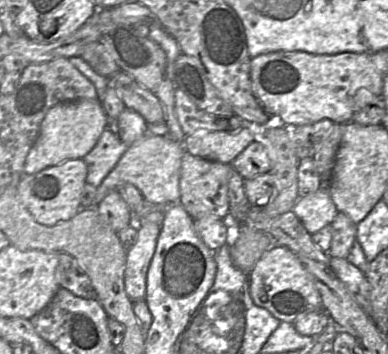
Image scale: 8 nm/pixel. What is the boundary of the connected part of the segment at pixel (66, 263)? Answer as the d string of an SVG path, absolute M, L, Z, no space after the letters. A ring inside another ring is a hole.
M68 253L58 254L56 280L60 287L84 299L97 299L97 292L90 277L77 260Z

